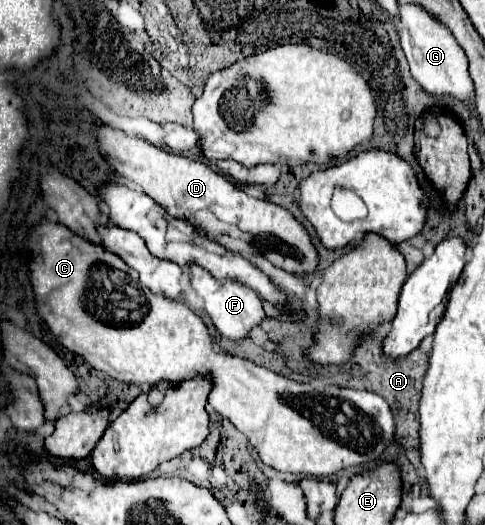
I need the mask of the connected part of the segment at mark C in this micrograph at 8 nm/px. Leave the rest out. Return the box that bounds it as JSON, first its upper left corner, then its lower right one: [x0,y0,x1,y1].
[30,221,396,479]

